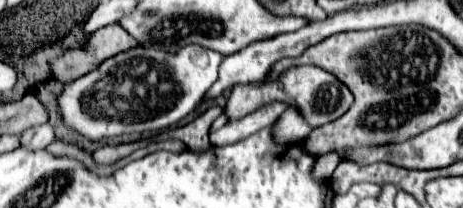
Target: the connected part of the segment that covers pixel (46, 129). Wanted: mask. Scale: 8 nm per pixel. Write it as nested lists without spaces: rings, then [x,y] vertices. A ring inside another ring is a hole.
[[[51,123],[39,125],[21,135],[21,145],[27,149],[45,149],[53,141],[55,141],[55,127]]]

